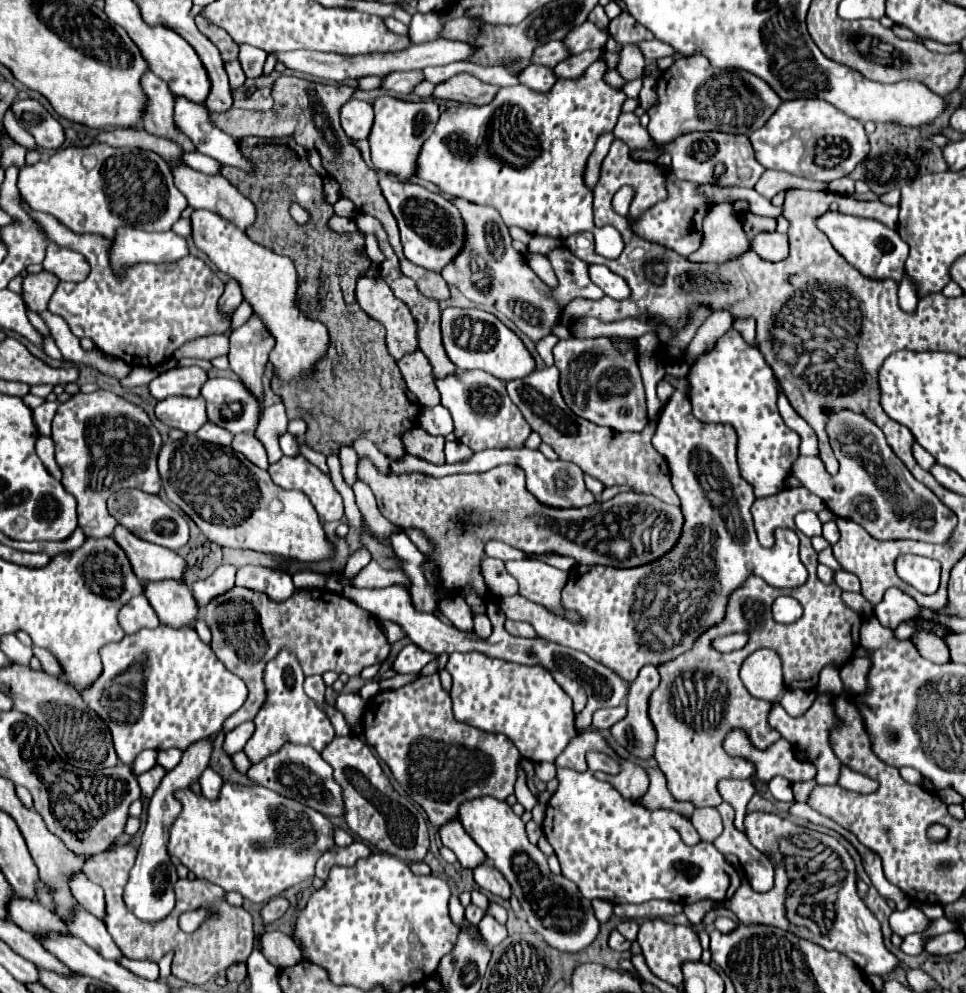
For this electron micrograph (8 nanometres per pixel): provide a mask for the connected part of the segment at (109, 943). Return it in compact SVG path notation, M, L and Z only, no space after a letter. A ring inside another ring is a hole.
M78 906L72 922L66 922L66 924L68 924L68 932L82 938L100 956L114 960L114 962L118 962L122 958L122 950L116 946L116 942L108 934L106 926L102 922L96 922L96 918L92 918L92 914L86 914L86 910L82 906Z

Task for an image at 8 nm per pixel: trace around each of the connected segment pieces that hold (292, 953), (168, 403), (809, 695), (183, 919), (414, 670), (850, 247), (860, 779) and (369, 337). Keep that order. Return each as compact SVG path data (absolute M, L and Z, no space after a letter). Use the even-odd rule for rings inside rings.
M264 932L262 934L262 954L278 970L294 966L303 960L302 953L294 940L284 932Z
M170 396L156 404L156 416L170 428L180 428L184 432L196 432L208 422L204 398Z
M787 689L780 703L790 716L798 717L808 710L816 696L813 691Z
M200 908L198 912L184 912L182 916L180 916L180 928L184 930L184 932L188 932L188 934L192 934L192 932L196 932L200 926L202 926L202 922L206 922L208 920L208 916L210 916L210 912L204 908Z
M408 644L402 648L398 658L394 660L394 670L398 674L418 674L428 662L432 662L436 656L418 648L416 644Z
M832 210L818 216L816 226L828 236L832 246L868 278L880 278L880 280L896 278L898 282L901 281L905 261L909 254L909 246L900 238L900 234L896 230L884 226L878 220L858 218L858 216L850 216L850 214L842 214L842 212L832 212Z
M844 766L838 784L840 784L842 788L852 790L852 792L857 792L858 794L873 793L879 786L875 780L868 780L868 776L864 776L864 774L860 774L860 772L854 772L854 770L850 770L848 766Z
M244 138L240 140L240 150L246 158L252 158L256 162L256 174L244 174L240 170L232 170L224 166L224 176L232 186L236 186L246 198L250 198L256 206L256 224L248 228L248 238L254 240L256 244L262 244L270 248L276 254L288 256L298 274L300 274L300 308L310 316L328 326L330 332L330 350L324 362L320 362L318 372L310 376L304 382L290 382L286 388L276 380L272 380L272 390L282 398L286 406L286 414L290 420L302 418L308 424L308 430L304 434L304 442L316 450L322 452L324 456L340 452L342 446L352 446L356 438L368 438L372 440L382 454L386 454L392 460L400 460L406 456L406 448L402 442L402 436L418 426L418 416L420 416L420 404L414 394L408 392L406 382L400 374L400 368L396 360L390 356L386 348L386 330L380 322L372 320L370 316L364 314L360 304L356 302L356 282L358 278L370 268L370 262L366 258L356 258L354 250L364 244L364 234L362 232L348 232L348 234L338 234L330 230L328 220L334 216L334 206L326 202L324 196L324 182L322 178L314 172L314 168L306 160L306 150L294 142L294 138ZM296 200L298 204L306 206L306 210L312 214L310 222L304 226L298 226L292 216L288 214L288 202Z

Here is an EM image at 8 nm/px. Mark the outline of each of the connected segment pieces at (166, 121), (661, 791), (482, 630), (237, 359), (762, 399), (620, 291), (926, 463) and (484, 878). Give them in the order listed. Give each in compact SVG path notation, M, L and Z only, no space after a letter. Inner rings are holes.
M152 72L144 74L142 86L150 98L148 118L144 118L144 128L150 134L176 142L178 146L182 146L184 152L194 152L196 150L194 144L174 124L174 94L168 90L168 86L160 78L156 78Z
M650 768L648 776L650 776L648 792L638 802L648 810L672 810L672 812L682 814L684 818L690 818L690 814L694 812L694 804L692 802L678 802L670 794L666 780L664 780L664 774L660 770Z
M474 614L474 632L480 638L488 638L492 634L492 624L486 614Z
M258 314L230 334L230 368L262 402L262 376L268 364L268 354L274 348L274 336L264 326Z
M730 328L716 342L712 352L698 358L698 362L688 372L688 380L690 380L690 386L692 386L690 396L688 396L690 404L692 404L692 414L700 422L732 424L734 430L738 432L738 464L740 464L742 476L754 486L754 494L758 498L776 494L778 482L782 482L786 478L786 474L790 474L790 466L800 454L798 452L800 436L794 430L790 430L778 414L778 408L776 408L776 378L772 374L772 368L764 362L764 356L760 354L760 350L754 348L754 346L748 346L744 342L744 338L734 328Z
M590 266L588 270L592 274L592 282L596 286L600 286L604 290L606 296L622 302L622 300L628 300L630 298L630 286L626 284L624 278L620 278L618 274L614 274L612 270L608 270L606 266Z
M914 444L914 456L916 456L916 462L924 468L924 470L930 470L934 464L936 464L936 458L928 452L928 450L924 450L920 444Z
M488 862L480 864L476 870L474 870L474 880L476 884L482 888L482 890L488 890L504 900L510 900L510 884L504 880L504 876L494 868L490 866Z

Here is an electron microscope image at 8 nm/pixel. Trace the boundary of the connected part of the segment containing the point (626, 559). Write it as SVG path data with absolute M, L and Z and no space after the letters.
M364 460L358 462L358 476L370 484L384 518L402 530L416 528L428 538L432 552L426 554L426 562L436 564L442 590L458 592L468 586L484 602L490 602L490 590L480 564L488 540L526 546L536 554L558 552L572 556L578 564L632 568L666 554L676 544L682 526L678 506L636 492L620 492L612 500L582 508L560 508L560 522L550 522L550 506L542 506L528 494L524 470L512 464L482 474L428 478L422 474L384 476Z

